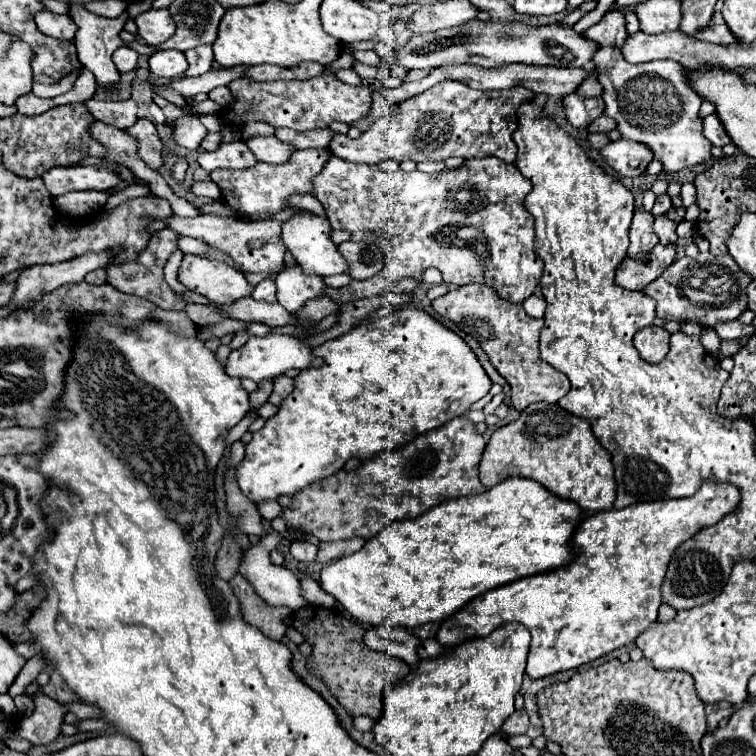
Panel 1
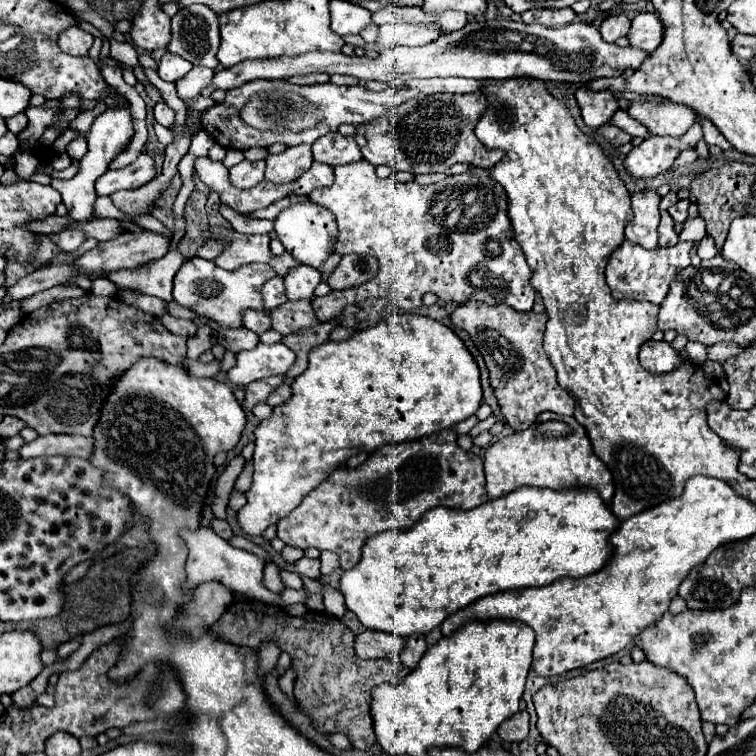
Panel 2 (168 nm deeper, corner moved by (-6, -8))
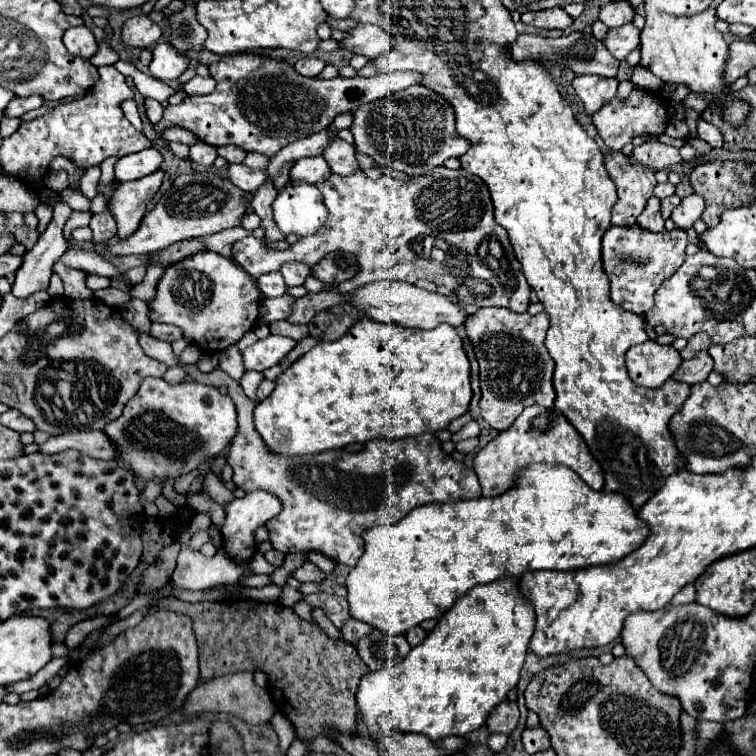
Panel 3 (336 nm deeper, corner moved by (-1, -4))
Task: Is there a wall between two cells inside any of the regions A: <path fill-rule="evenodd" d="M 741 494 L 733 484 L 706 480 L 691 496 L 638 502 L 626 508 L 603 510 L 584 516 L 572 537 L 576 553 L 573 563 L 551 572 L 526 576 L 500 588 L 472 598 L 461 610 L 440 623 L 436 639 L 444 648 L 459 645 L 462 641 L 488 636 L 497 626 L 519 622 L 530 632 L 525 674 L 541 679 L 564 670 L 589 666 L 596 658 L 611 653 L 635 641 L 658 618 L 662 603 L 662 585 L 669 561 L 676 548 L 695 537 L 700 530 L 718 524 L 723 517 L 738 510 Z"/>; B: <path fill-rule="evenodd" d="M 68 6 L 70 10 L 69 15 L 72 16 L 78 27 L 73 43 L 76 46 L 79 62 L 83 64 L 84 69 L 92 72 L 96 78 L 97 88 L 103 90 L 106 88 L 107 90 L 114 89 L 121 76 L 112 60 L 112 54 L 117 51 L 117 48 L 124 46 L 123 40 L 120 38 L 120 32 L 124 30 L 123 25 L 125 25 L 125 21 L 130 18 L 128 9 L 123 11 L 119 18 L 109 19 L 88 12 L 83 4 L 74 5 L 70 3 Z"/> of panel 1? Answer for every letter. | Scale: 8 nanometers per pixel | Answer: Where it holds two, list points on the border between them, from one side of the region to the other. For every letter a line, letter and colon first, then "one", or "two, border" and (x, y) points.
A: one
B: one

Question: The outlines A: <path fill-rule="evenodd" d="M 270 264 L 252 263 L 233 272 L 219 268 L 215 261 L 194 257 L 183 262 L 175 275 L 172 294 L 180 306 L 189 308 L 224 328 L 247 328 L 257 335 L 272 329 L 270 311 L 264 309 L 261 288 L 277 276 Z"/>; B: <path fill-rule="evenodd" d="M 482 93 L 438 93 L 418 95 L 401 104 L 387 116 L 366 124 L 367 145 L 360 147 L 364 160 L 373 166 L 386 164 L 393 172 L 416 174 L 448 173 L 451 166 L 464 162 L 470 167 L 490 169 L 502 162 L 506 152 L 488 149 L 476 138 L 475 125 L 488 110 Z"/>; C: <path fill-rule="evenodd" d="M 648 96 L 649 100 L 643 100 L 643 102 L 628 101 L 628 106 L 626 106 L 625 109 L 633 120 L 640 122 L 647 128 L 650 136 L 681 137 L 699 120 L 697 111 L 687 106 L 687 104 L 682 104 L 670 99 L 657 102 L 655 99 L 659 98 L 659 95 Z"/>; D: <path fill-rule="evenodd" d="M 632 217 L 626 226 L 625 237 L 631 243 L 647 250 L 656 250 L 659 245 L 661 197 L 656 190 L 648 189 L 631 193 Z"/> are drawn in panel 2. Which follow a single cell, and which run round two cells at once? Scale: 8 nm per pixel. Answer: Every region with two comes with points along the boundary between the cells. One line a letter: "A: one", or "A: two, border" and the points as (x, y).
A: two, border (263, 309), (246, 308), (241, 313), (242, 326)
B: one
C: one
D: one

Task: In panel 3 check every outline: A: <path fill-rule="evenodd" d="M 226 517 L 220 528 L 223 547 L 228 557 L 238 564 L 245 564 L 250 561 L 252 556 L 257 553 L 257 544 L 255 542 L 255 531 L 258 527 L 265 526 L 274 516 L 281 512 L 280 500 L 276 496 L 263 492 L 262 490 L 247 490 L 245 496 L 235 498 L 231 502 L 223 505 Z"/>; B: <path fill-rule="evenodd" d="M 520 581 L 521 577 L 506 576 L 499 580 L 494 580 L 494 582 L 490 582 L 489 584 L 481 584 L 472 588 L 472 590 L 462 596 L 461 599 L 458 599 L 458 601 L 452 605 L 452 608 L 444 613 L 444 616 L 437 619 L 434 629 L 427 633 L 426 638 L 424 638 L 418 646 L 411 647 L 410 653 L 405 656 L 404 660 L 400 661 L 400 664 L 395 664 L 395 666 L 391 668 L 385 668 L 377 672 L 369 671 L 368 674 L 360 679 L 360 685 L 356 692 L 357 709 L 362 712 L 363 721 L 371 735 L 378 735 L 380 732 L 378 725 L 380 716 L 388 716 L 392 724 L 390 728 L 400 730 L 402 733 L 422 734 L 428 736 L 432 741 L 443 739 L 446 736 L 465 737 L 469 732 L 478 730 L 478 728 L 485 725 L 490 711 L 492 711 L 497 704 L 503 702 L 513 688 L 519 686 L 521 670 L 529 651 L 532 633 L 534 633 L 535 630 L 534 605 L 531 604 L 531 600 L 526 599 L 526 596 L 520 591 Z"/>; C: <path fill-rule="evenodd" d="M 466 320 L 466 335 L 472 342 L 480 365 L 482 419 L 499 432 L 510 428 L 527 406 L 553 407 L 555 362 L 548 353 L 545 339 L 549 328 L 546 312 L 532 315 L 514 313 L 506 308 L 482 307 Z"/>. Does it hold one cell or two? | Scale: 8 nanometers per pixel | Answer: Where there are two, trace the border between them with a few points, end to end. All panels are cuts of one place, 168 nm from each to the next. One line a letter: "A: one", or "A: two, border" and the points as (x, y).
A: one
B: one
C: one

